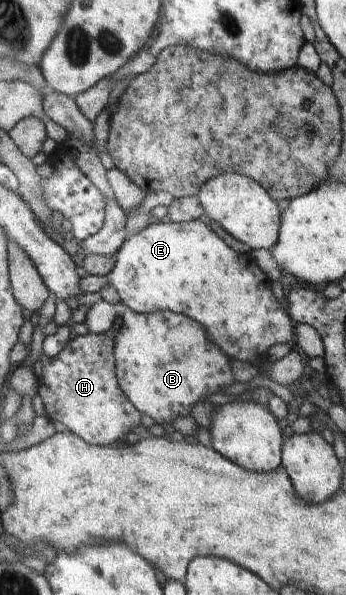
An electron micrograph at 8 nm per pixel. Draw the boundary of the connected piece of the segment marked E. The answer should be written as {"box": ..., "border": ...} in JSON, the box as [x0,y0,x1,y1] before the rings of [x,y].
{"box":[79,219,294,367],"border":[[[164,219],[150,223],[145,229],[126,238],[114,256],[114,266],[107,275],[82,277],[79,279],[79,289],[95,292],[103,289],[103,286],[114,287],[120,302],[138,314],[165,310],[183,313],[197,321],[209,339],[227,357],[258,367],[267,362],[269,347],[277,344],[291,345],[294,341],[292,319],[271,293],[271,282],[266,279],[266,275],[248,256],[229,248],[201,219],[183,223]]]}

